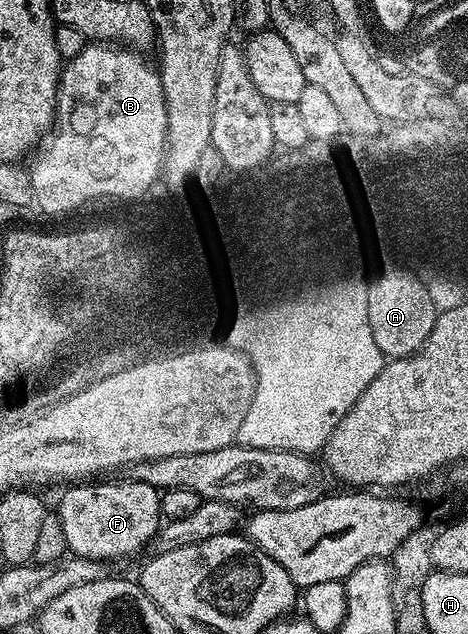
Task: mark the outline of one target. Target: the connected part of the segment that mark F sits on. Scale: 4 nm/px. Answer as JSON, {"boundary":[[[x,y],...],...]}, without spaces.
{"boundary":[[[124,479],[125,481],[105,481],[102,485],[93,485],[97,483],[77,483],[69,489],[61,497],[61,502],[55,505],[55,511],[59,515],[59,523],[63,523],[63,532],[67,535],[67,547],[69,553],[75,557],[86,557],[92,561],[104,561],[106,563],[114,563],[120,557],[133,557],[140,549],[144,550],[149,544],[149,540],[157,534],[157,530],[161,528],[163,524],[163,518],[161,515],[161,493],[155,488],[151,487],[147,483],[142,481],[135,481],[132,479]]]}

